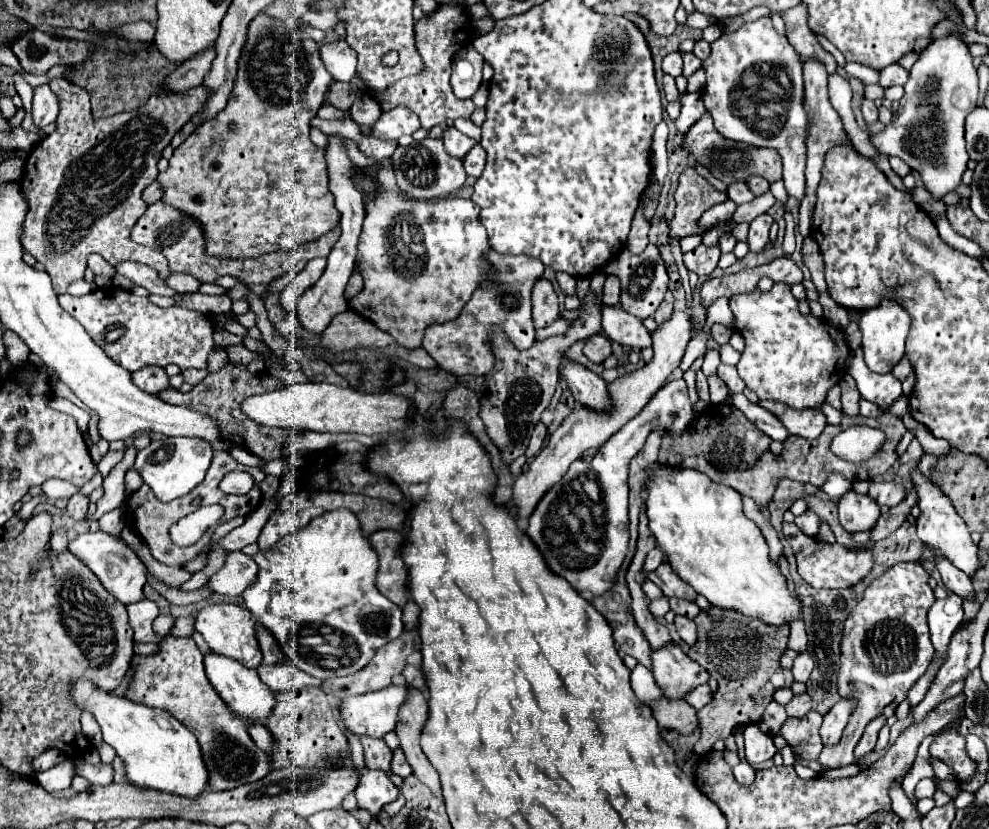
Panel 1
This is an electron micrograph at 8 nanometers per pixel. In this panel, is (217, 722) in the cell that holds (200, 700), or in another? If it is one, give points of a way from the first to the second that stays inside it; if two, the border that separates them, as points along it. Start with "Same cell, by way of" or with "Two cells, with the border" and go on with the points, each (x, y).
Same cell, by way of (208, 710)

